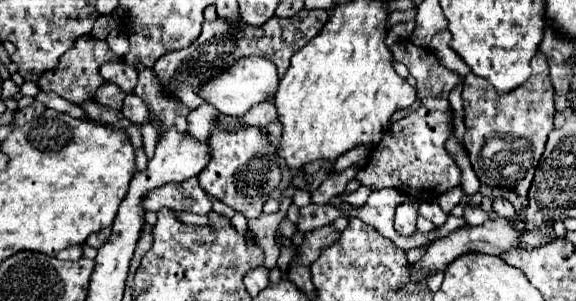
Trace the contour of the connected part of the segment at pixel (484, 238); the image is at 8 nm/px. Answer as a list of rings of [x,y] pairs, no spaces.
[[[497,218],[495,222],[485,222],[481,226],[465,226],[457,232],[451,232],[449,236],[445,238],[439,238],[435,242],[431,242],[425,250],[425,254],[415,262],[411,264],[411,280],[413,282],[421,282],[421,280],[427,280],[431,276],[431,272],[445,272],[445,268],[459,256],[463,254],[469,254],[469,252],[477,252],[477,254],[499,254],[501,250],[509,250],[511,246],[517,248],[517,238],[521,234],[517,230],[513,230],[509,226],[507,220],[503,218]]]

